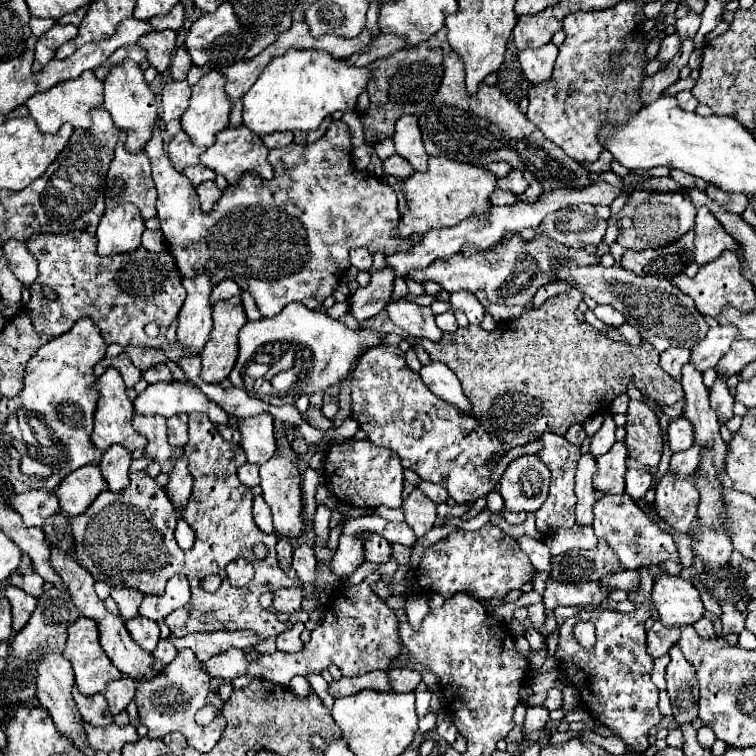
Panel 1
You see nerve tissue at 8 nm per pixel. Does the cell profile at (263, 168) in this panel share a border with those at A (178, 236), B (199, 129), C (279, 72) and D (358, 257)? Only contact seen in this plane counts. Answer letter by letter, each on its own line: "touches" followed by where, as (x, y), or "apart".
A: touches (257, 174)
B: touches (215, 137)
C: touches (252, 131)
D: apart

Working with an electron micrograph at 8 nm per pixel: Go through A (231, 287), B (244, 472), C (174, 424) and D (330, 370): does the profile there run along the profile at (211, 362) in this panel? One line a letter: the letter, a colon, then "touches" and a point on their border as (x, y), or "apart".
A: touches (226, 299)
B: apart
C: apart
D: touches (237, 348)

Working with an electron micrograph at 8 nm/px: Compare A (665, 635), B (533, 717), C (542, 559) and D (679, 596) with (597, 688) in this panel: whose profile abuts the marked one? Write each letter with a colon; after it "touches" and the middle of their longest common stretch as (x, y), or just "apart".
A: touches (646, 647)
B: apart
C: apart
D: touches (652, 589)

